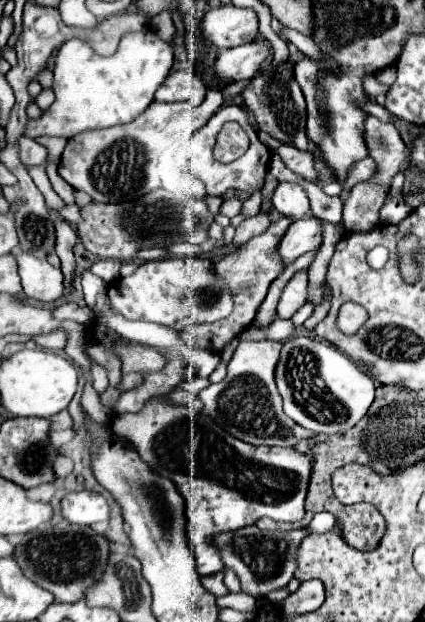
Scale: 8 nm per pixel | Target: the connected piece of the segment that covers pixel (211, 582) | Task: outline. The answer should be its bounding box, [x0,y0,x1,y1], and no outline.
[201,571,227,597]

